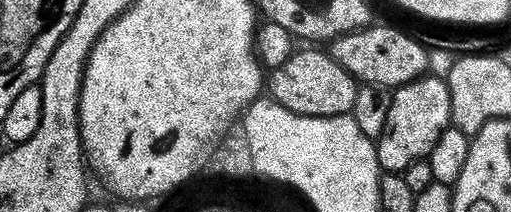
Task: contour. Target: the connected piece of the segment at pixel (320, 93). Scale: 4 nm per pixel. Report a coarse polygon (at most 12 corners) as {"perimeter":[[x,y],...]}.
{"perimeter":[[325,49],[272,70],[273,101],[304,116],[350,114],[359,83]]}

